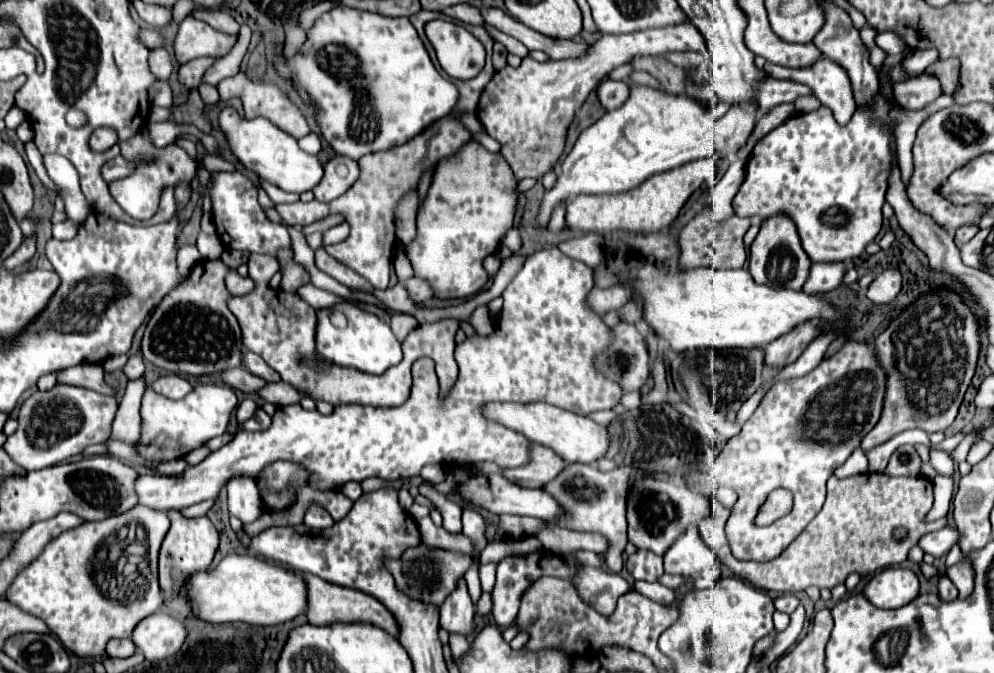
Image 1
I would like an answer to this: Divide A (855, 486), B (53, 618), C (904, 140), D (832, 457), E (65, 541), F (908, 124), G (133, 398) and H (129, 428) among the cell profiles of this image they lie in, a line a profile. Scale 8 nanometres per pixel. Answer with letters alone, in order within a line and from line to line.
A
B E
C F
D
G H

